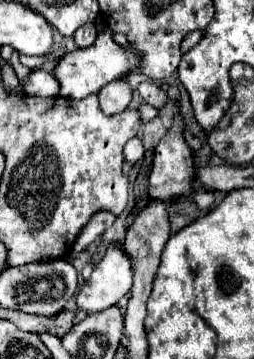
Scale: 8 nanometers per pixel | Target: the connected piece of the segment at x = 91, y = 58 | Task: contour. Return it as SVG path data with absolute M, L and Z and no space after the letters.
M104 29L98 39L84 49L74 49L66 53L56 65L56 79L60 83L60 97L68 99L86 99L88 95L98 93L104 85L114 79L122 79L132 73L142 73L142 55L136 53L132 43L118 45L112 41L112 31Z

